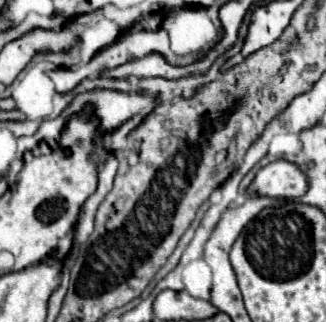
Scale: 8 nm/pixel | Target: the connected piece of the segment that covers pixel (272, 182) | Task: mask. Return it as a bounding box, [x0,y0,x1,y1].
[250,159,308,199]

